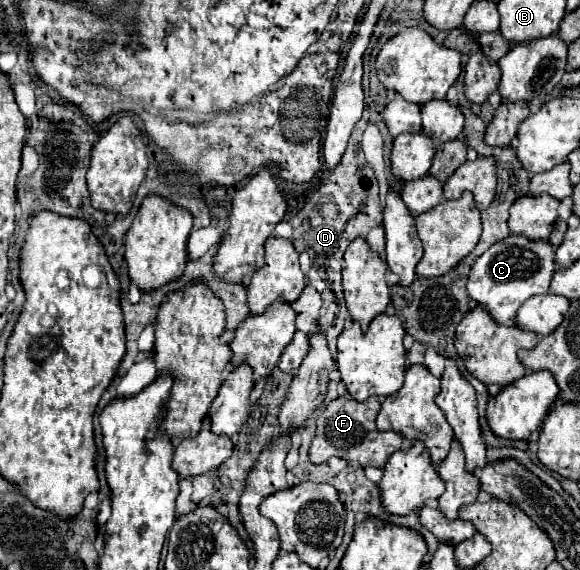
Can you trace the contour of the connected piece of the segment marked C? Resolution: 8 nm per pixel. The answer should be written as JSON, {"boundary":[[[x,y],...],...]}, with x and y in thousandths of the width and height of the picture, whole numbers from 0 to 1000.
{"boundary":[[[879,411],[866,425],[855,425],[855,432],[845,432],[845,439],[838,439],[838,446],[831,446],[817,460],[803,495],[807,523],[831,537],[852,558],[852,565],[876,568],[879,561],[886,561],[890,544],[914,519],[945,512],[955,481],[952,446],[955,435],[945,425],[917,425],[903,414]]]}

